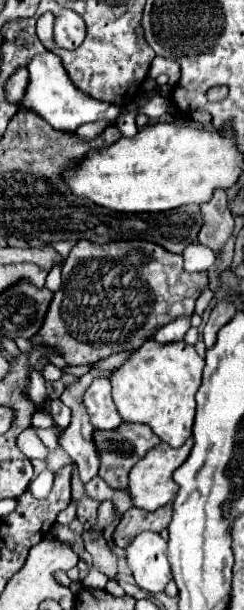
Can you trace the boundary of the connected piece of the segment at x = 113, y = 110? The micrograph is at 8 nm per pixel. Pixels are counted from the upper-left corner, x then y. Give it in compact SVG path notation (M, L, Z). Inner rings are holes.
M54 53L36 55L32 59L32 63L28 65L28 73L30 73L30 85L28 85L26 95L20 101L20 105L30 107L40 117L44 117L52 127L56 127L60 131L76 131L80 125L94 123L94 121L110 121L110 123L114 123L118 119L118 115L120 115L120 107L116 107L112 103L98 101L94 97L88 97L84 91L80 91L70 81L68 73L64 71L60 57L54 55Z

